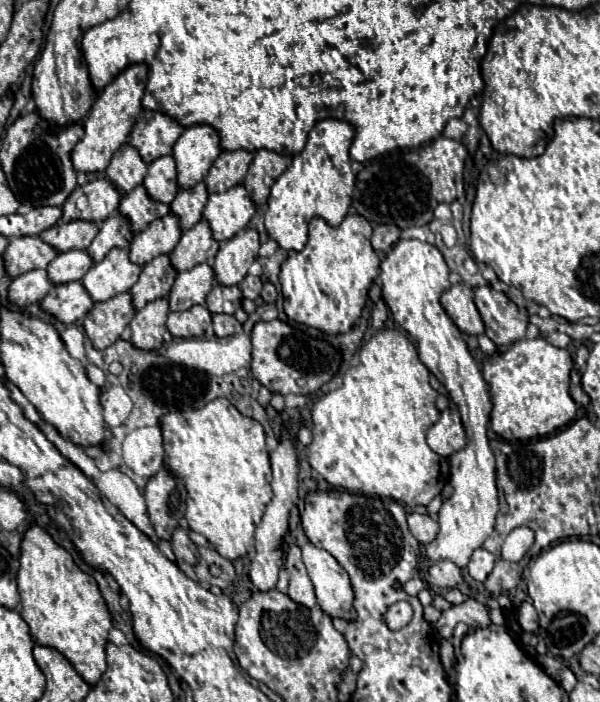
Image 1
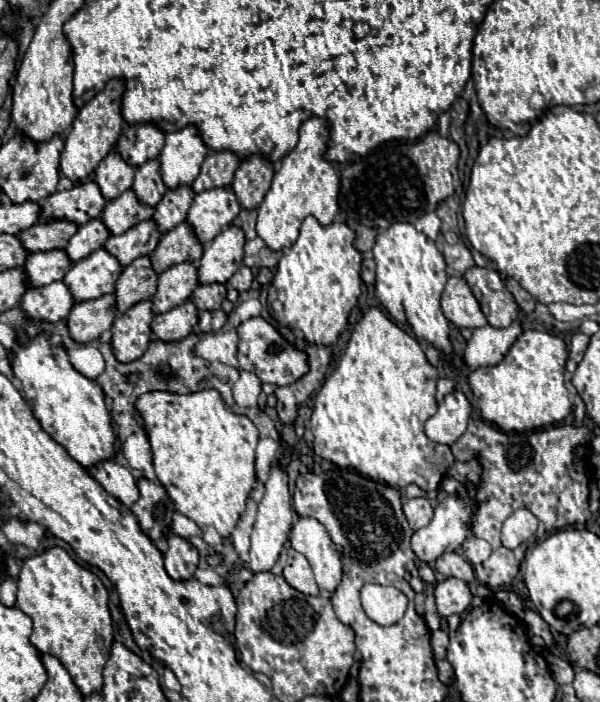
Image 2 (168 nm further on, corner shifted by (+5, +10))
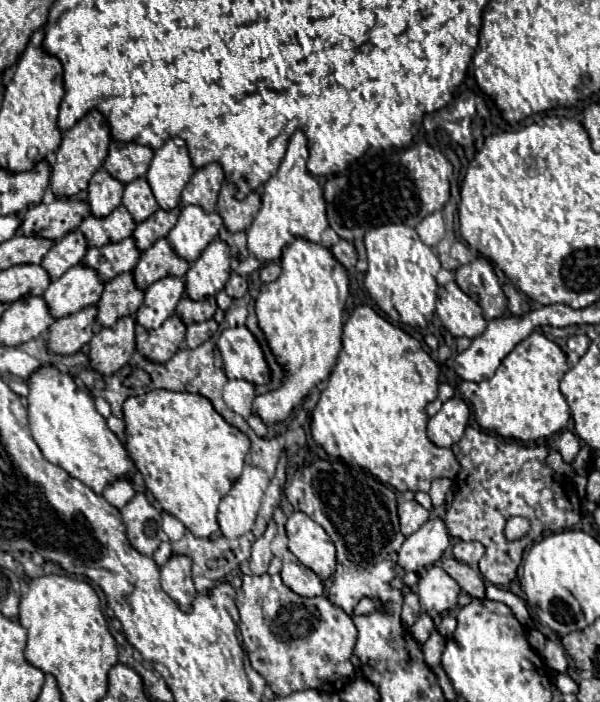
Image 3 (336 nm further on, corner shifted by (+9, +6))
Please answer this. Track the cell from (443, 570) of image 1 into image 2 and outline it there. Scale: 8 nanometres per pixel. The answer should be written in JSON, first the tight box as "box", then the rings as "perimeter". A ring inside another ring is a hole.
{"box":[435,552,475,584],"perimeter":[[[445,552],[441,558],[437,558],[435,566],[437,566],[439,574],[443,574],[443,576],[453,576],[453,578],[459,578],[467,584],[475,580],[473,566],[463,556],[459,556],[455,552]]]}

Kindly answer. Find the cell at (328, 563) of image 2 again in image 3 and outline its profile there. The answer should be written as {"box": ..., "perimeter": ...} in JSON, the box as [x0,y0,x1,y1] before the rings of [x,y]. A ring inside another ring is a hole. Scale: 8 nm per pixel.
{"box":[285,512,335,580],"perimeter":[[[293,512],[285,524],[289,550],[321,580],[335,574],[335,546],[325,530],[303,512]]]}

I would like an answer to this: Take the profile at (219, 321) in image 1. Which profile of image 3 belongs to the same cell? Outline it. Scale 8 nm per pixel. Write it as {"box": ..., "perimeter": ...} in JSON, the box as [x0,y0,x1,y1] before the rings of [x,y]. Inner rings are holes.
{"box":[187,320,217,348],"perimeter":[[[205,320],[205,322],[193,322],[187,326],[187,344],[189,348],[197,348],[205,340],[209,340],[217,330],[215,320]]]}

